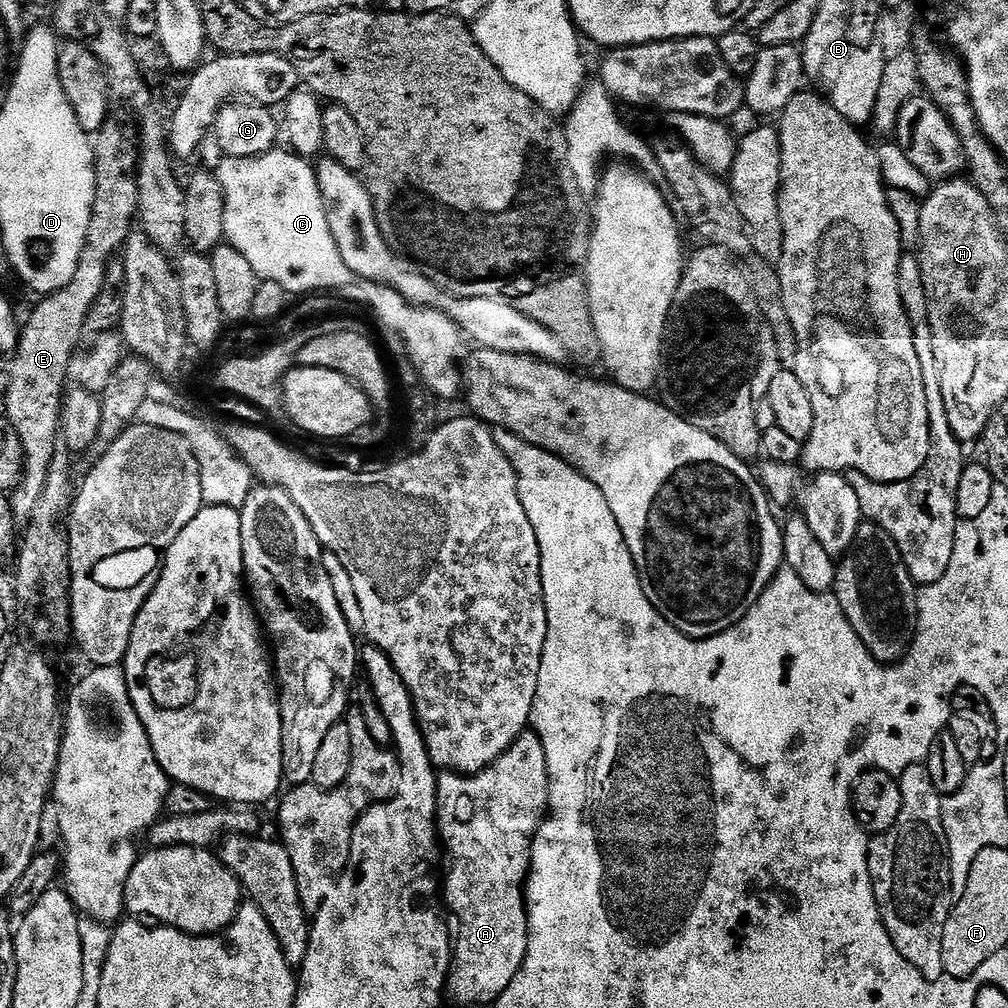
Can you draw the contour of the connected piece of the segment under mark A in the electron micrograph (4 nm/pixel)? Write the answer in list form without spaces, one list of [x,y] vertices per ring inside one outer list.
[[[525,730],[511,746],[490,766],[481,772],[465,774],[462,772],[441,771],[436,777],[436,814],[438,817],[438,836],[443,847],[452,855],[452,869],[448,872],[448,881],[442,884],[442,900],[448,903],[448,908],[460,919],[460,929],[454,932],[454,955],[452,966],[448,974],[446,985],[449,995],[462,1004],[488,1004],[491,1005],[510,986],[510,982],[518,974],[522,962],[526,958],[528,949],[528,905],[526,903],[526,885],[528,872],[532,869],[532,839],[544,823],[548,814],[548,771],[546,770],[546,750],[542,746],[540,737],[535,731]]]

